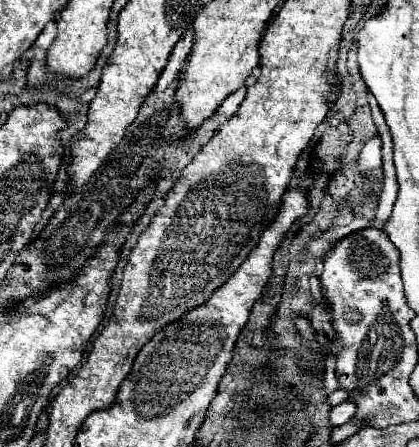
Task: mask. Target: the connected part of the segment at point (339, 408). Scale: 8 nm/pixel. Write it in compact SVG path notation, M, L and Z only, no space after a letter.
M344 401L344 403L340 403L340 405L336 405L336 407L332 409L330 421L332 421L332 425L336 427L336 425L342 425L342 423L350 421L350 419L354 417L354 413L356 413L356 403Z

